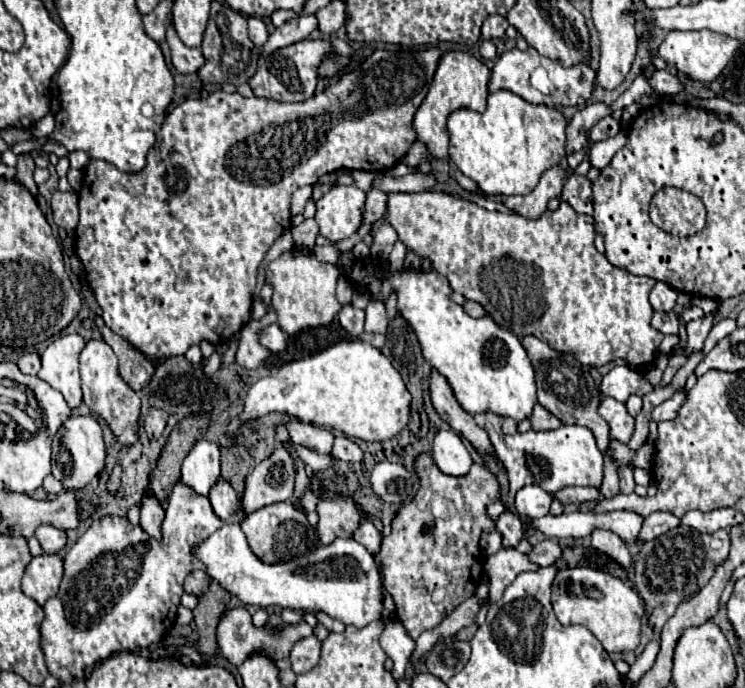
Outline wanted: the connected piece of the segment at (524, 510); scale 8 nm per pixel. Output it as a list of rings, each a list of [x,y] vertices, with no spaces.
[[[523,486],[517,494],[515,494],[515,508],[517,512],[529,518],[541,518],[549,512],[551,506],[551,494],[543,492],[543,488],[535,488],[535,486]]]

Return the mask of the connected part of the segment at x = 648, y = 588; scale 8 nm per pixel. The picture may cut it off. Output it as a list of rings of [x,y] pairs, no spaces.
[[[679,526],[641,546],[635,562],[635,584],[639,596],[647,608],[659,606],[661,614],[671,618],[675,608],[701,590],[713,576],[715,568],[727,560],[729,554],[729,532],[719,530],[715,534],[703,534],[689,526]]]

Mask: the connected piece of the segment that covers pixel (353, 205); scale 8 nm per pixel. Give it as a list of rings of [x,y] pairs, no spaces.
[[[335,186],[317,200],[315,220],[319,234],[329,242],[339,242],[357,232],[363,224],[365,192],[355,186]]]

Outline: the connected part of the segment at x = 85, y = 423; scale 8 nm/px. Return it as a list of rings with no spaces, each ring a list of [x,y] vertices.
[[[71,416],[53,440],[53,476],[65,490],[83,490],[105,466],[103,430],[91,416]]]

